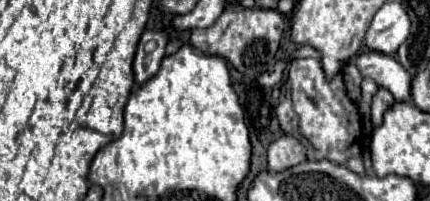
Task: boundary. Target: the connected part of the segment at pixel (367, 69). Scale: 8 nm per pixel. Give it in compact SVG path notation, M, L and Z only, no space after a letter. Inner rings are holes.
M363 51L353 59L353 63L361 71L361 75L375 79L377 85L389 89L395 99L405 101L411 99L409 95L411 75L393 57L375 51Z

